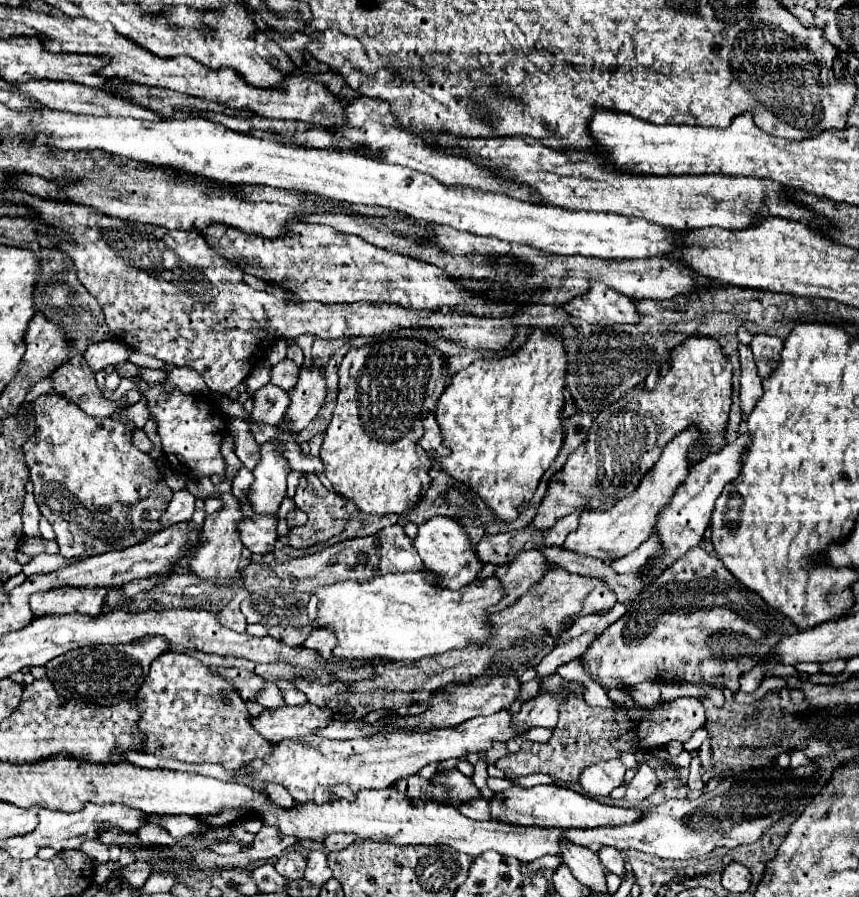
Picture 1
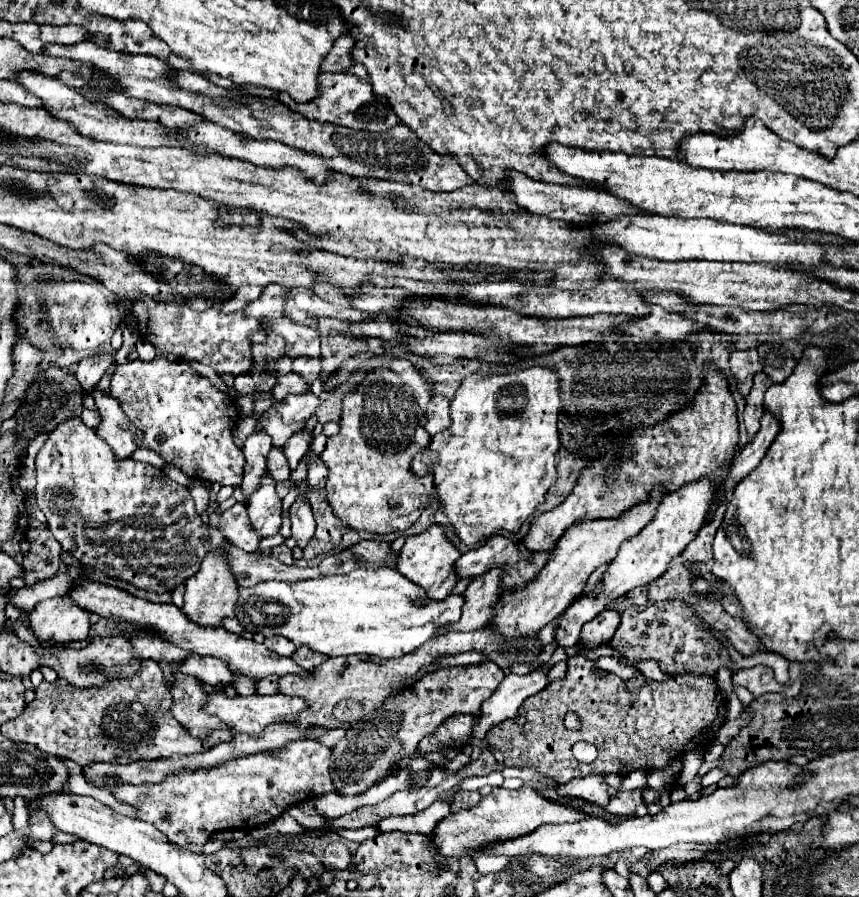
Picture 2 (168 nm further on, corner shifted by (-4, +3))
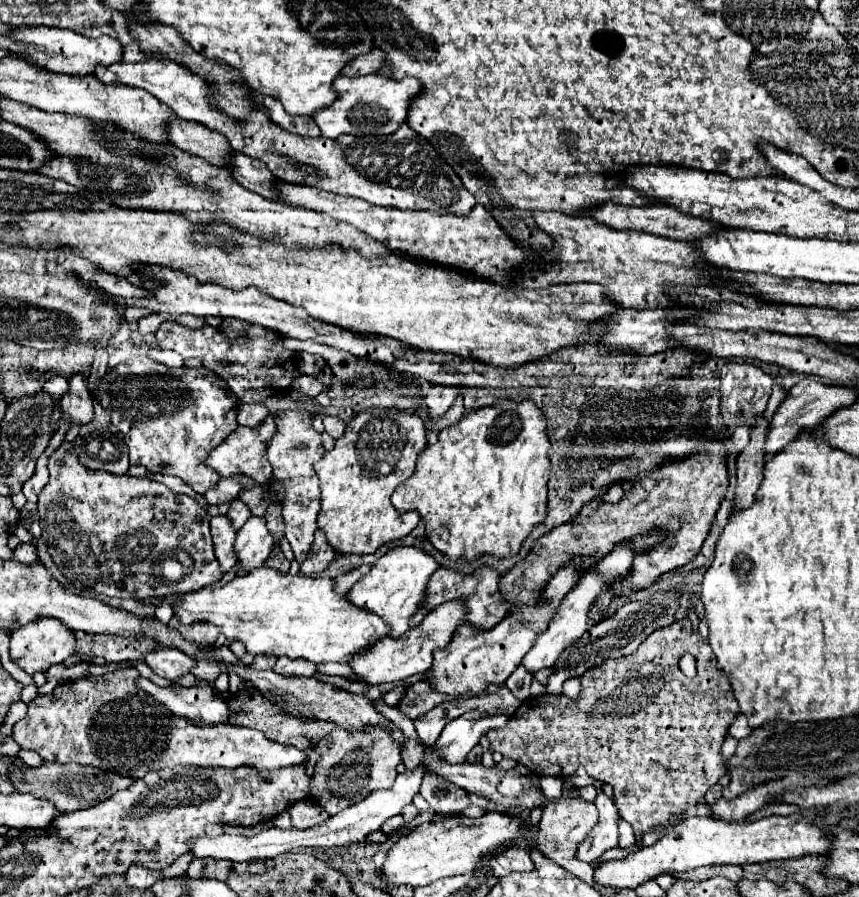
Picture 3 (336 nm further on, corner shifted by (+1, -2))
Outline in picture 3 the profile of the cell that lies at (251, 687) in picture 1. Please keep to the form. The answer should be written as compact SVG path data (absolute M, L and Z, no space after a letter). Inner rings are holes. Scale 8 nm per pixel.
M158 647L156 651L148 653L144 661L156 675L166 677L170 681L178 681L180 677L192 673L192 669L196 667L196 659L184 655L182 651L174 651L166 647Z

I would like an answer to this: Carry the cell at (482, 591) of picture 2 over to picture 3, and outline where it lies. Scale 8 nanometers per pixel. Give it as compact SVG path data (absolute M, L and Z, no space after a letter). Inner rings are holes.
M452 599L444 605L438 605L438 609L434 609L432 613L428 613L422 623L414 629L408 629L402 637L392 639L392 637L384 637L380 641L376 641L366 653L358 655L350 667L354 671L356 677L364 679L370 685L382 685L382 683L394 683L394 681L402 681L406 677L412 677L416 673L426 673L426 669L430 669L432 659L434 659L434 651L444 649L454 631L464 625L466 621L466 601L462 599Z

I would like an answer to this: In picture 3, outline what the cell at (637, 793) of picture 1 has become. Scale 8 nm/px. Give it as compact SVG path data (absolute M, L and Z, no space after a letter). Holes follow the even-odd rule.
M600 793L594 803L598 807L600 819L598 819L596 827L590 831L590 835L580 843L578 853L576 853L576 857L580 861L588 861L588 863L598 861L608 849L618 847L620 813L616 809L616 803L612 799L608 799L604 793Z

